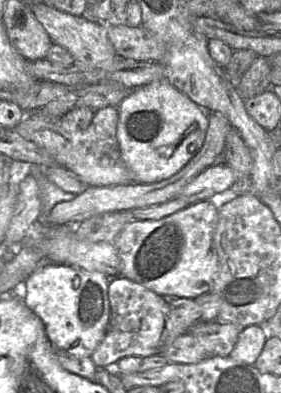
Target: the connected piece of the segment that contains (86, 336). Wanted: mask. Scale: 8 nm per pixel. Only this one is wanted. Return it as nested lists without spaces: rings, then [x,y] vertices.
[[[49,264],[32,273],[18,296],[43,321],[47,336],[60,352],[77,358],[92,357],[104,339],[110,317],[108,286],[110,278],[64,264]]]

